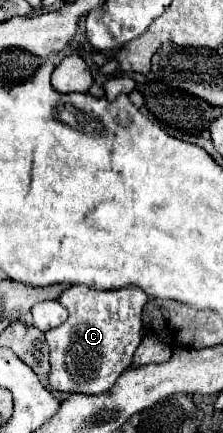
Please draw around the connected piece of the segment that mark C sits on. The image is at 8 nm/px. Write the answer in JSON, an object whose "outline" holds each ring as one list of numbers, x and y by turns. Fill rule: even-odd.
{"outline":[[73,285,59,295,59,303,67,307,69,317,63,325,45,333,51,355,51,389,87,395,109,391,119,375,131,365,133,353,141,343,141,309,147,303,147,295,137,287,87,291,83,285]]}

